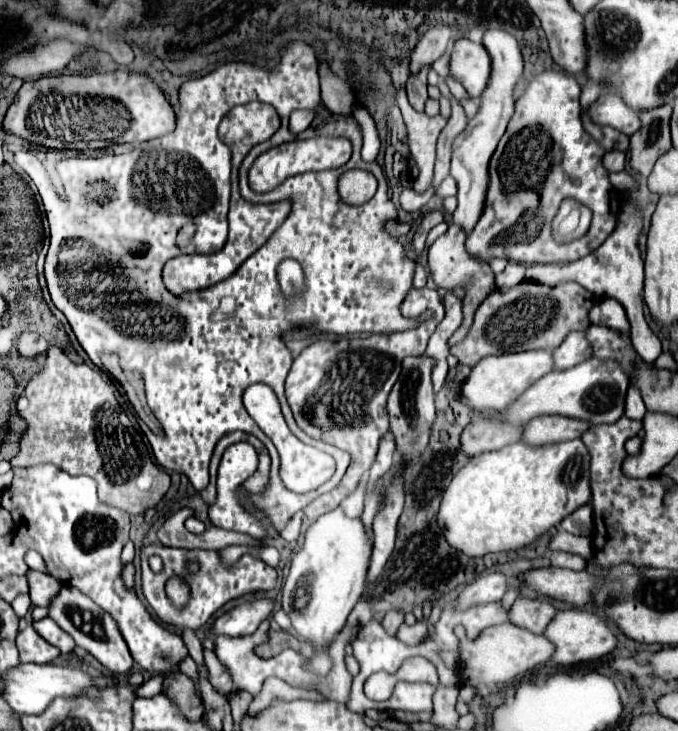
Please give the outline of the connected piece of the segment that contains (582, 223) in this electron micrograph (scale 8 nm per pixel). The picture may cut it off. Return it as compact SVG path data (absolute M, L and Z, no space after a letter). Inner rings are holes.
M566 199L560 205L558 215L552 221L552 237L556 243L570 243L586 235L590 229L592 211L580 201Z

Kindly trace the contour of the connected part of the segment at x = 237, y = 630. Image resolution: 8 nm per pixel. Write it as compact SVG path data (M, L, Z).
M254 601L254 603L244 603L240 607L234 607L230 613L224 613L222 617L216 619L212 627L212 637L246 637L252 635L258 625L270 615L274 603L272 601Z

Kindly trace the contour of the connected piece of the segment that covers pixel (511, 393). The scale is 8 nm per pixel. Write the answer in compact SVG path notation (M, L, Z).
M522 351L522 353L506 353L496 357L484 357L472 369L470 377L462 385L462 401L470 405L474 411L482 409L506 409L512 405L528 387L532 387L540 377L554 369L552 351Z

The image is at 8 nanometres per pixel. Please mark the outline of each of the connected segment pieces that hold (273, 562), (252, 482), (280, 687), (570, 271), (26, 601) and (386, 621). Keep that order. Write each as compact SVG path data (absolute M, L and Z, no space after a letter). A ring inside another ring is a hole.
M262 547L262 551L250 551L250 553L256 557L262 557L264 563L268 563L270 567L278 567L280 563L280 553L274 547Z
M248 435L248 443L252 443L256 447L258 457L260 457L260 465L258 465L258 471L244 483L244 487L246 487L246 491L258 495L266 489L266 485L270 481L270 457L268 457L268 451L264 449L264 445L256 437Z
M266 679L262 691L260 691L258 695L254 695L248 711L250 711L252 715L256 715L262 707L266 707L266 705L268 705L272 699L276 699L276 697L284 697L284 699L288 699L288 701L292 701L292 699L326 701L326 697L322 697L322 695L318 695L318 693L314 693L314 691L296 689L296 687L290 687L290 685L286 685L286 683L278 681L278 679Z
M628 199L622 207L622 213L618 217L618 225L614 229L614 233L590 255L566 263L566 265L530 265L526 267L526 281L532 283L546 283L546 285L554 285L566 279L574 279L576 283L580 283L582 287L586 287L588 291L592 291L594 295L600 297L612 297L616 301L622 303L622 307L626 309L626 315L630 319L630 333L632 333L632 343L636 353L650 365L656 361L656 357L662 353L660 349L660 339L656 337L656 333L648 327L646 319L644 319L644 303L642 303L642 283L644 283L644 261L640 257L640 249L638 249L638 237L642 233L644 227L644 211L640 209L640 205L632 199ZM600 259L606 259L606 265L600 263Z
M22 593L20 597L16 597L12 601L12 609L16 611L18 617L24 617L28 613L28 609L30 609L30 597L28 597L28 593Z
M390 609L390 611L386 611L386 615L384 615L384 619L382 619L382 625L386 627L386 631L388 631L390 635L394 635L402 621L404 621L404 611L400 611L400 609Z

